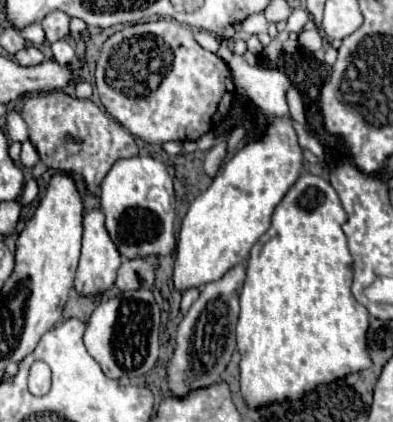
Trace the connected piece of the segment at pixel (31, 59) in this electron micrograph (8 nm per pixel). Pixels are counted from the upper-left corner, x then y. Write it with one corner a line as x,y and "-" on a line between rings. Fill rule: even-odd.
31,43
25,47
25,49
21,49
17,55
17,61
19,61
19,65
23,65
23,67
33,67
33,65
39,65
45,57
43,57
43,53
37,49
37,47
33,47

